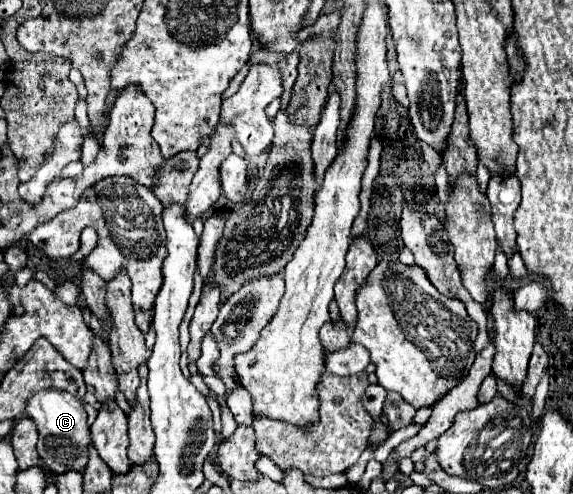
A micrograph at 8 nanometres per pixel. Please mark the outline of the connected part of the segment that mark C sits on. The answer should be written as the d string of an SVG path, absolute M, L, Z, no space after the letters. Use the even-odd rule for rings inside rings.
M57 388L37 390L27 400L25 416L33 418L37 424L37 432L39 432L37 452L53 474L63 474L65 470L71 470L71 468L83 472L91 436L87 426L87 412L73 394L69 394L67 390L57 390Z

